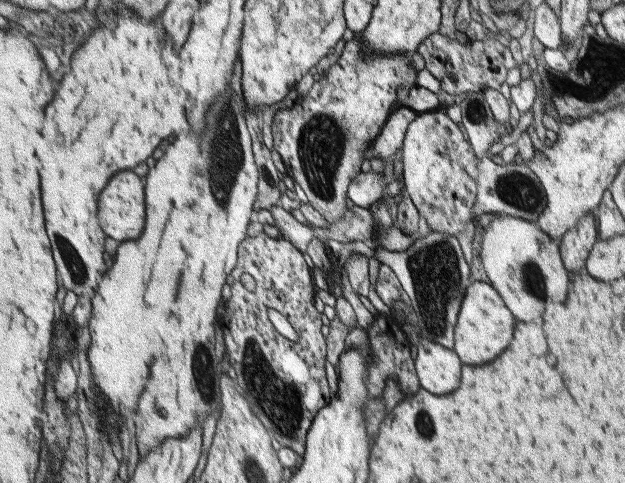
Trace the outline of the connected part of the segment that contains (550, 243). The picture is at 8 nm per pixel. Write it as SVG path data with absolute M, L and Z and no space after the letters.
M505 214L496 217L482 231L480 263L490 285L506 299L518 321L532 321L544 311L544 301L562 303L566 299L568 275L564 271L559 247L536 223Z

